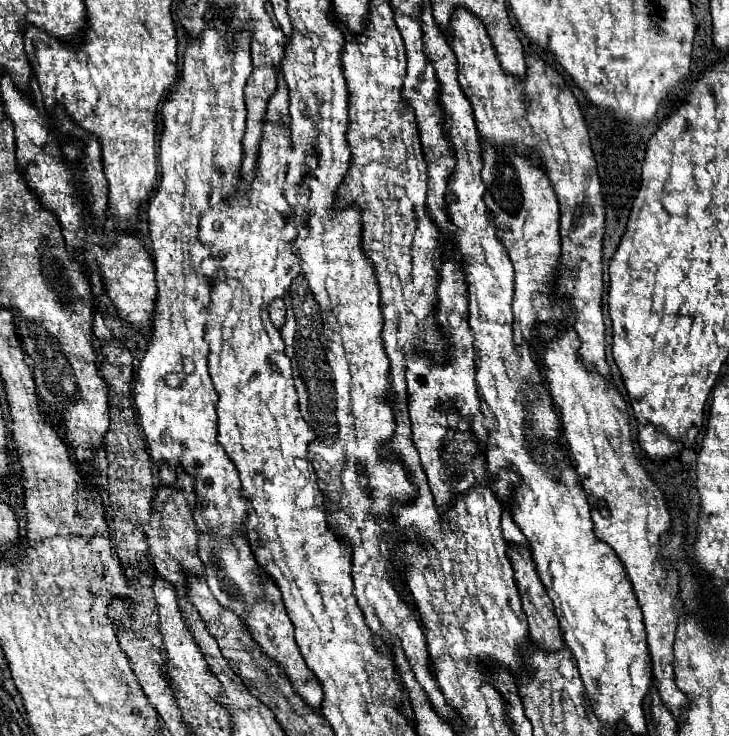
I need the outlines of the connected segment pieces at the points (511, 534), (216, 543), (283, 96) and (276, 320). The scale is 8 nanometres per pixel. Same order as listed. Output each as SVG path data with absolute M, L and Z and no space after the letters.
M504 510L502 513L501 529L504 538L508 542L529 548L527 539L525 538L519 527L515 524L515 522L513 522L513 519L511 518L510 512L508 510Z
M239 532L229 540L215 540L213 536L201 534L197 540L197 550L199 550L199 558L205 566L203 576L209 584L209 590L219 600L219 604L243 620L245 628L251 632L251 636L259 644L261 652L267 654L271 660L275 660L279 664L279 668L283 668L287 680L295 688L295 694L299 694L309 708L321 710L321 702L323 702L321 682L307 668L307 664L299 652L299 646L293 638L293 624L285 614L285 606L281 602L279 590L273 586L273 582L259 578L261 568L255 562L255 556L249 548L245 534Z
M277 72L277 92L269 100L267 118L269 120L283 120L285 126L289 124L289 96L287 96L287 82L281 72Z
M277 298L269 304L269 318L277 328L281 328L281 324L285 322L285 304L281 298Z

